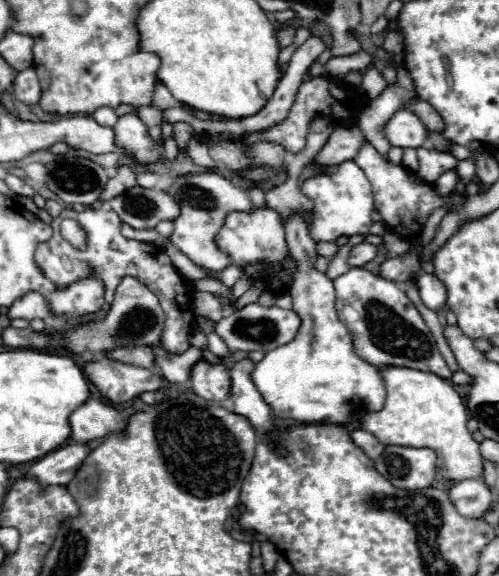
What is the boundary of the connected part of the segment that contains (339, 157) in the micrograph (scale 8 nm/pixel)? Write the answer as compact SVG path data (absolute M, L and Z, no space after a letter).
M336 125L322 149L314 155L312 163L318 167L334 167L356 155L364 143L364 133L356 125Z

